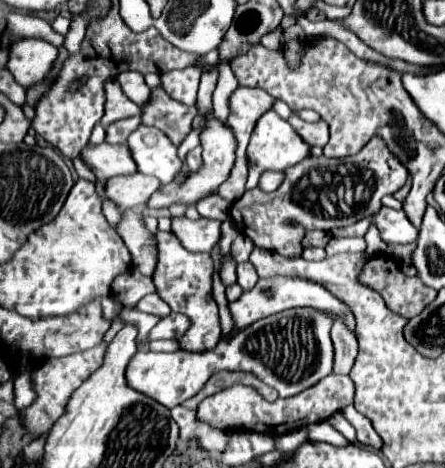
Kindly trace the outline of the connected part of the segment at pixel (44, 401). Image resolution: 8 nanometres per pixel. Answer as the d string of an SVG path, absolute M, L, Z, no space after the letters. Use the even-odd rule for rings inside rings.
M118 314L112 318L110 322L110 330L104 334L102 342L92 348L92 350L86 350L86 352L78 352L78 354L72 354L72 356L64 356L64 358L50 358L50 360L44 360L34 372L32 372L32 380L34 380L34 390L38 392L38 398L32 406L28 406L26 410L22 410L22 418L24 418L24 424L26 428L40 436L44 432L50 432L52 424L64 414L64 406L70 398L70 394L84 382L88 380L98 368L100 364L104 362L104 354L106 354L106 348L108 344L112 342L112 338L116 336L116 332L122 328L122 320L118 318Z

